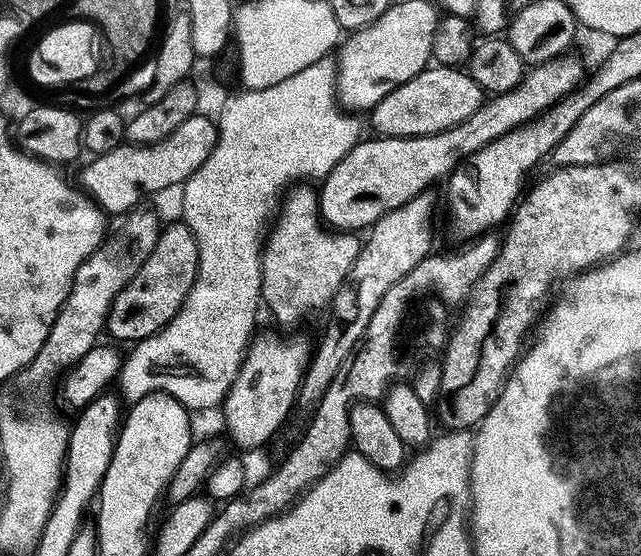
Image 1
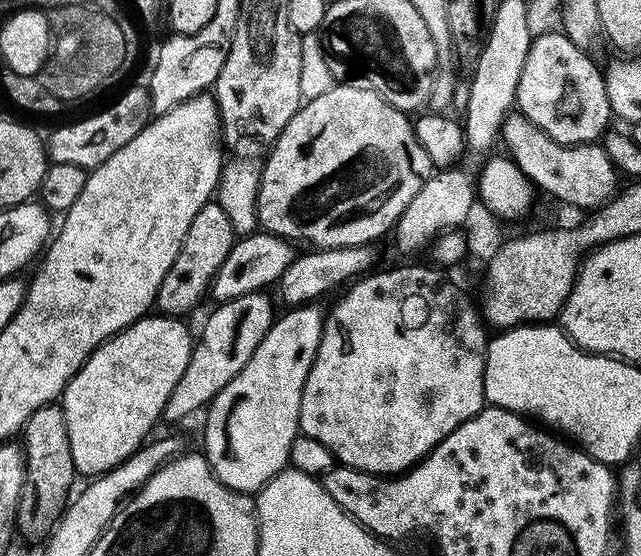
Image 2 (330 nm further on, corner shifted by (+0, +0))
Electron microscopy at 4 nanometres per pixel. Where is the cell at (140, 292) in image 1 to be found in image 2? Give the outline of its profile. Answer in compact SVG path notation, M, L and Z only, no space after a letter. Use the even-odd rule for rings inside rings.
M219 202L207 204L194 218L194 226L190 226L190 234L186 234L186 242L160 287L158 308L165 316L188 318L188 315L203 302L212 291L212 283L216 275L230 258L232 248L236 245L238 234Z

